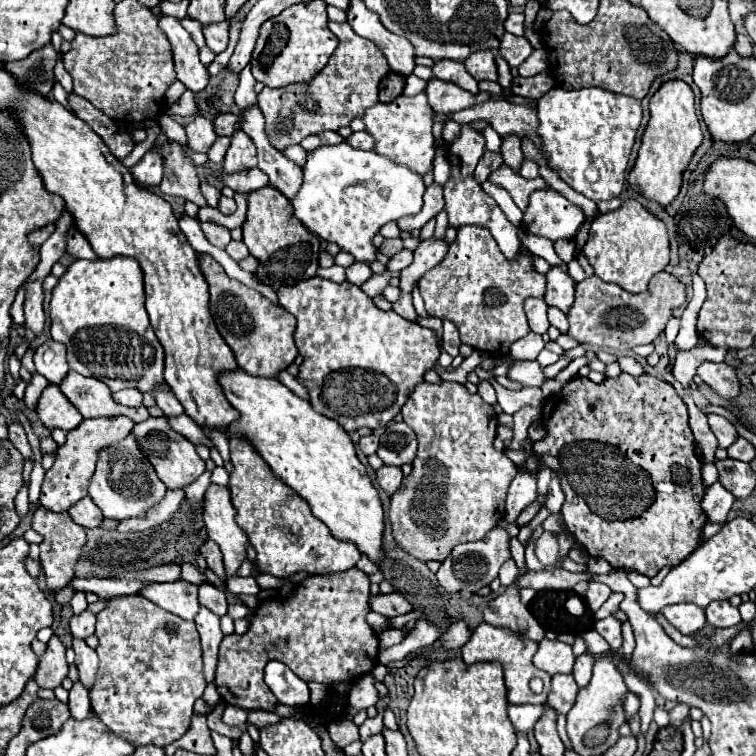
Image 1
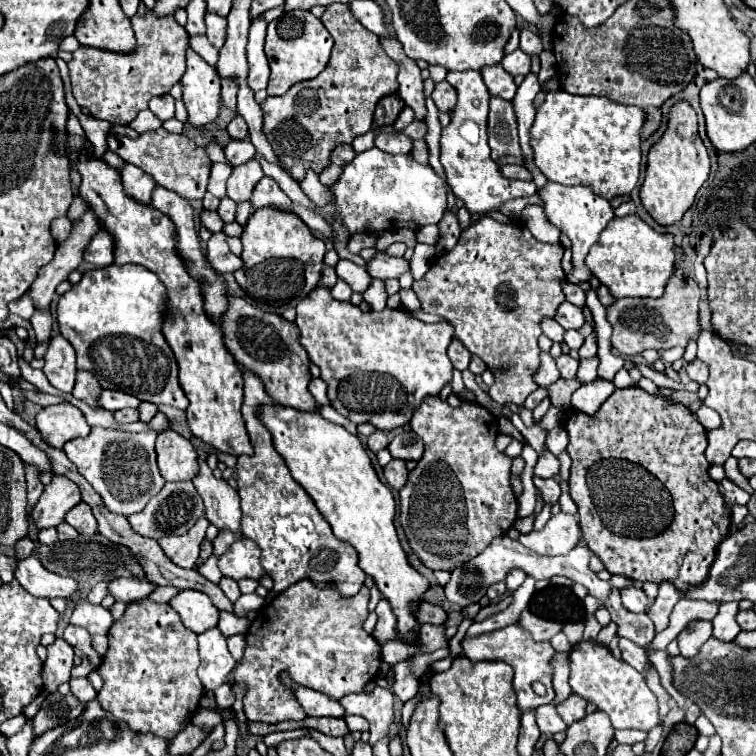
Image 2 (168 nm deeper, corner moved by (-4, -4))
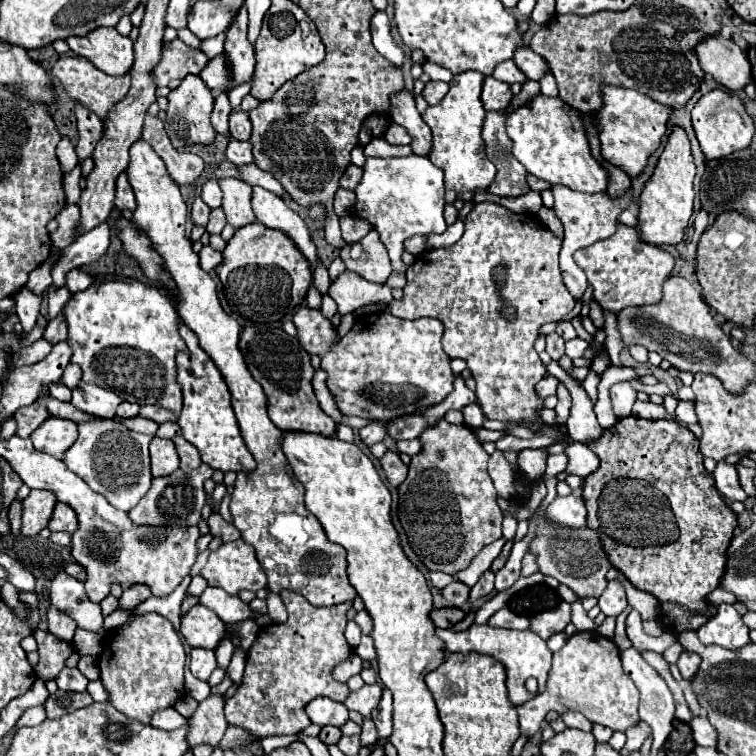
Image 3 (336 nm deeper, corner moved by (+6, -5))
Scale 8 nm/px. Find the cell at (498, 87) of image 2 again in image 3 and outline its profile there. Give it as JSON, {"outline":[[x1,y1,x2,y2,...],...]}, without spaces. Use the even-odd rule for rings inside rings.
{"outline":[[492,76,484,78,482,84,482,104,486,110,504,110,512,100,512,90,508,84,498,82]]}

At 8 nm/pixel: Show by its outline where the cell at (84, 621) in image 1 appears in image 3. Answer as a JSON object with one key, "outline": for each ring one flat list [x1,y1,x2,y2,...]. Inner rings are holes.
{"outline":[[58,572,50,586,50,600,60,612,70,616,80,628,96,634,104,634,104,626,102,626,104,616,100,604,88,600,84,584,74,576,66,572]]}

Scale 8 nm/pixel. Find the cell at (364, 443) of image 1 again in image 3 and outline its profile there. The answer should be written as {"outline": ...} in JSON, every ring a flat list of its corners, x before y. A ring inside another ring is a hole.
{"outline":[[368,424,368,426,364,426,360,430,360,438,362,438,362,442,366,446,374,446,374,444,382,442,384,436,386,436,386,430,382,426,378,426,378,424]]}

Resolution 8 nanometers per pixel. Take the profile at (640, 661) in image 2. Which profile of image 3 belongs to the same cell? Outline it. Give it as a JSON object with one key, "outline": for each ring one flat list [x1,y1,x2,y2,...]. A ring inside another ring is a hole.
{"outline":[[634,646,622,650,620,660,624,672,628,674,628,678,632,678,632,682,640,690,640,720,650,724,654,730,652,752,656,754,656,750,662,748,664,740,672,730,672,720,674,720,672,692,668,690,660,674,642,660,640,652]]}

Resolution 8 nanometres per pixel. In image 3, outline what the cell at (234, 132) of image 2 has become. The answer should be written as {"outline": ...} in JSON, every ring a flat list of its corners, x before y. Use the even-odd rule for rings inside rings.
{"outline":[[234,110,230,114,230,138,234,138,234,140,248,140,250,132,252,132,252,126,250,126,248,112]]}

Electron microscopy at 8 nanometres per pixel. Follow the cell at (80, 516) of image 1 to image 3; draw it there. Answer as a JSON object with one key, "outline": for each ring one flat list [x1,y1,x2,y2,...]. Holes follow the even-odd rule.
{"outline":[[58,502,58,506,54,508,54,514,50,518,50,524,48,528,52,532,58,532,58,530,64,530,64,532,74,532,78,528,78,516,74,514,74,510,70,510,70,506]]}

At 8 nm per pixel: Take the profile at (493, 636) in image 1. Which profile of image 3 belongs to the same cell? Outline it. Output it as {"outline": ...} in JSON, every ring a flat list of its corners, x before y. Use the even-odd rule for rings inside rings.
{"outline":[[472,624,468,630,464,632,454,632,454,630,436,630,438,638,444,642,444,648,448,652,460,652,460,654,470,654,470,652,480,652,480,654,488,654,492,658,496,658,498,662,504,664,506,668,506,686,508,686,508,698,514,706,528,702,530,698,534,698,534,694,530,694,524,686,526,678,534,676,540,684,540,690,546,690,546,678,550,672,550,664,552,664,552,652,548,650,546,642,542,638,538,638,534,632,530,630,504,630,504,628,492,628,488,624,478,626]]}

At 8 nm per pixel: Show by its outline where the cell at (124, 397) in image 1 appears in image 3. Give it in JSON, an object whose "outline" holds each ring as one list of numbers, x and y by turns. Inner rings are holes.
{"outline":[[80,382,78,388,72,390,72,404,92,416,100,418,112,418,116,414,116,408,120,406,122,398,116,396,112,390,104,390,96,384]]}

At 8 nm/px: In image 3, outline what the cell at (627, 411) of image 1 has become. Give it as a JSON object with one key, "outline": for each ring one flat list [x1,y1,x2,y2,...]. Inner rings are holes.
{"outline":[[626,416,612,428,606,428,600,438,584,444,600,458,598,470,588,474,582,486,582,498,588,510,586,526,598,530,610,564,638,590,658,598,662,608,660,624,666,632,678,636,684,630,698,630,716,610,708,608,706,594,720,584,726,564,726,548,732,540,732,530,736,528,736,514,718,494,712,474,702,466,698,438,676,420,644,420]]}

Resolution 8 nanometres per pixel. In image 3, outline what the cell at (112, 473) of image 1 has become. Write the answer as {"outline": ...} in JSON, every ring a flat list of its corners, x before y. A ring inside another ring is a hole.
{"outline":[[112,420,82,422,78,424,78,428,78,440,66,450,62,458,66,468,78,474,94,492,102,494,114,508,130,512,138,504,138,500,150,490,152,474,148,444,152,438,132,432]]}

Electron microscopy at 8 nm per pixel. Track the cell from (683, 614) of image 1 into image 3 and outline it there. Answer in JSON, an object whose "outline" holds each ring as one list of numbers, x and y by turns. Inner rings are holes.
{"outline":[[684,650,680,654,678,662,676,662,676,666,678,666,678,670,680,670,680,674,682,674,684,680,690,680,696,674,698,664,700,664,700,656,694,654,694,652,688,652,688,650]]}

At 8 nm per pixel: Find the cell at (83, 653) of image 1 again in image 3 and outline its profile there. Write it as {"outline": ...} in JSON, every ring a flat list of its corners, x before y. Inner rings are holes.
{"outline":[[50,606,50,610,48,610,48,630,50,630,56,638,62,638,62,640,66,640,66,642,72,642,76,624,74,624,66,614,60,614,54,606]]}

